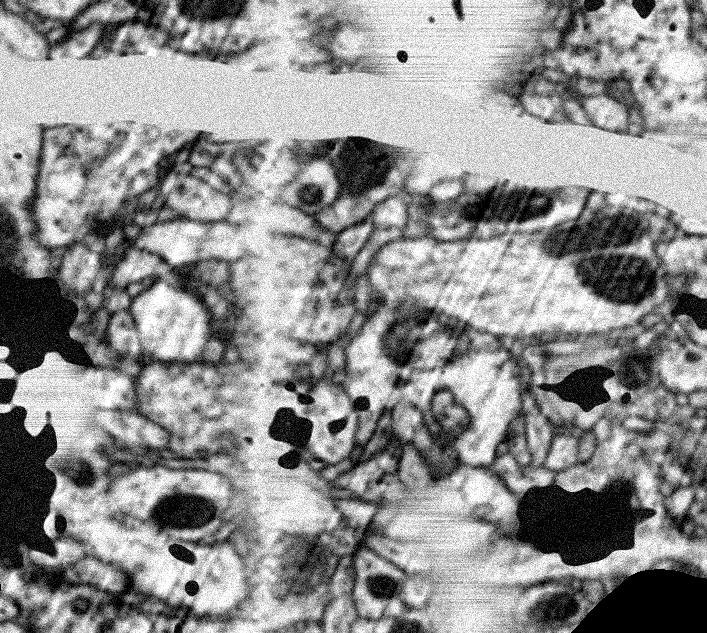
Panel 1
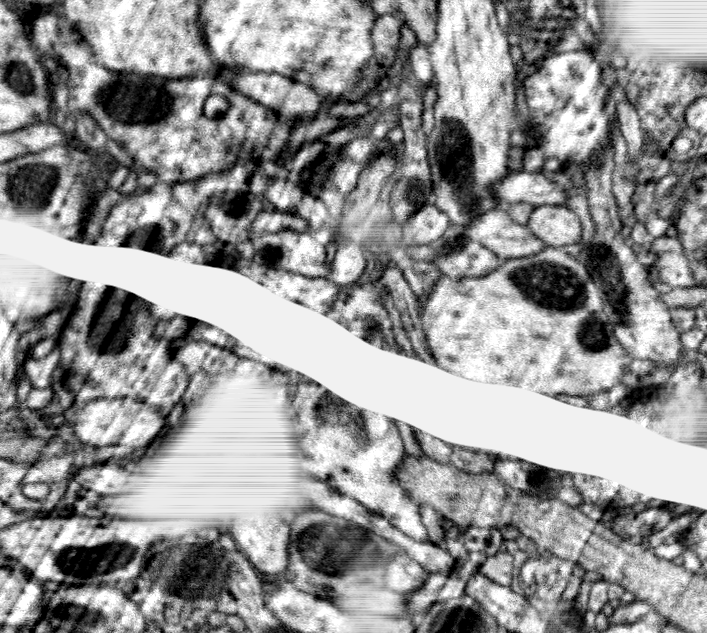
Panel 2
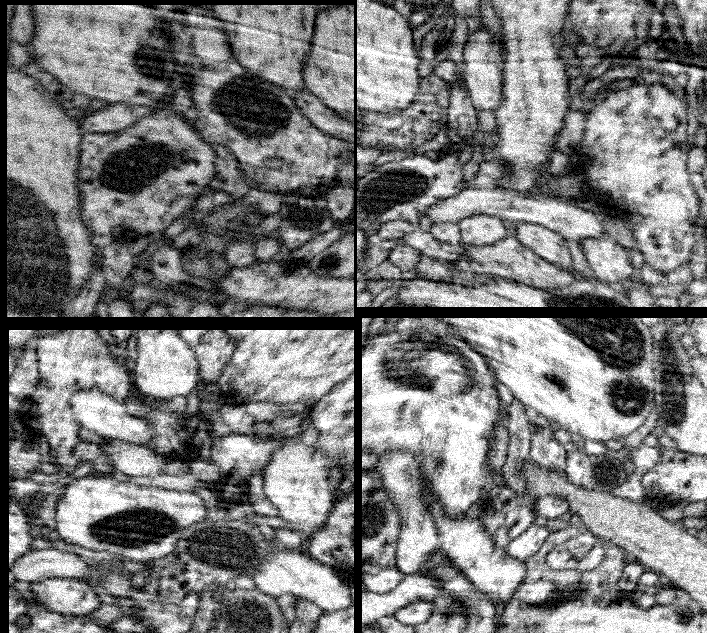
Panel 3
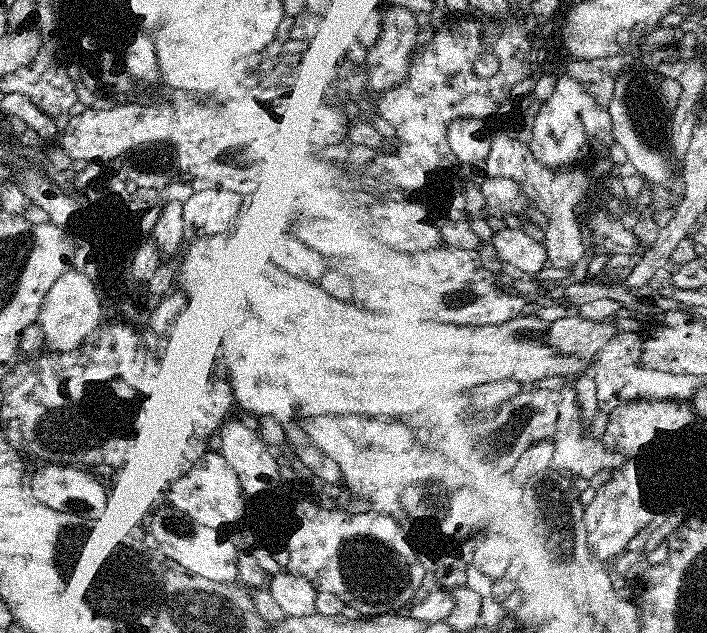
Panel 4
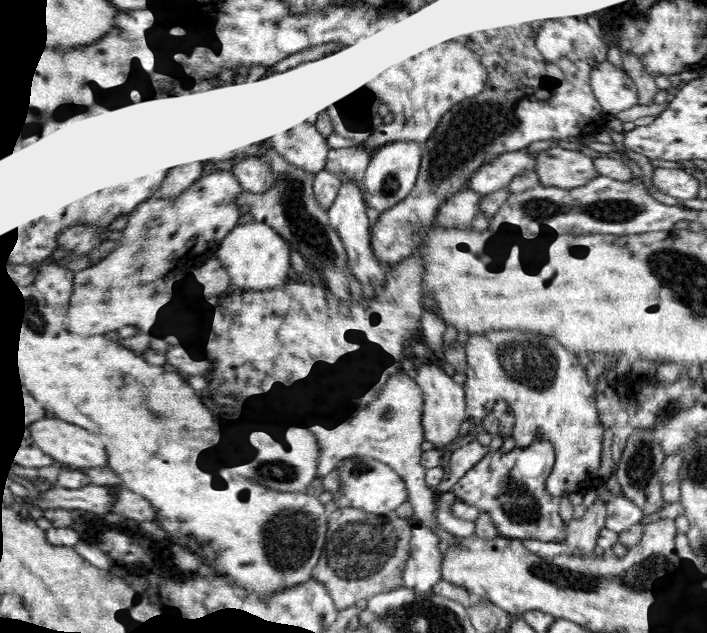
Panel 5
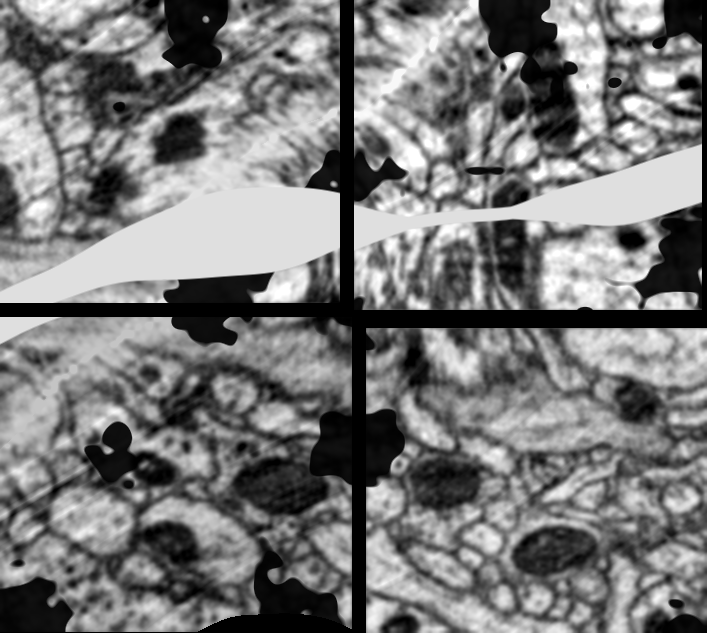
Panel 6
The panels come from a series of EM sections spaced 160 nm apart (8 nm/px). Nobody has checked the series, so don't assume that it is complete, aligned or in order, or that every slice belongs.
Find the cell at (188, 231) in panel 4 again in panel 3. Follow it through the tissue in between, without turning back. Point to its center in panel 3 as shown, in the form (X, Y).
(348, 258)

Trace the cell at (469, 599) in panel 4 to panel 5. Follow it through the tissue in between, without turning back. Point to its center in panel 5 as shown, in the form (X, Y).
(581, 535)

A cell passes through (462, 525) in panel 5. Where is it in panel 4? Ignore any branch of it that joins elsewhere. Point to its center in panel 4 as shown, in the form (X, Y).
(296, 596)

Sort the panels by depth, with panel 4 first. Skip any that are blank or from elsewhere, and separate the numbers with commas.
4, 5, 1, 3, 2, 6

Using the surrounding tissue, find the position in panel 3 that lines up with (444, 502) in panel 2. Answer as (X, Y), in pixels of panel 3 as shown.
(499, 465)

